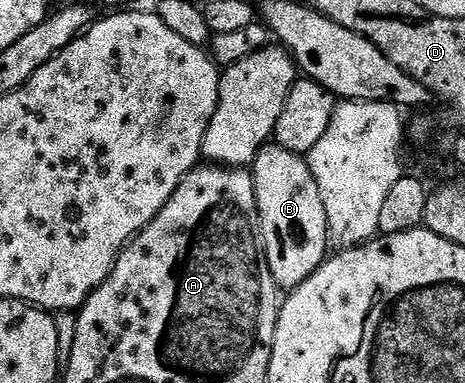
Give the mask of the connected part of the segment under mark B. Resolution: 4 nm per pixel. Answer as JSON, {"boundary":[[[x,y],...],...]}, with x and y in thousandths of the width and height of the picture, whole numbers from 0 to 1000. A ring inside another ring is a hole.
{"boundary":[[[591,376],[572,379],[559,389],[559,399],[551,405],[551,420],[538,436],[538,452],[551,493],[559,598],[568,627],[568,655],[581,689],[581,710],[604,760],[626,762],[639,747],[649,744],[710,663],[705,567],[701,543],[692,543],[692,501],[684,501],[684,480],[667,449],[660,420],[647,405]]]}

